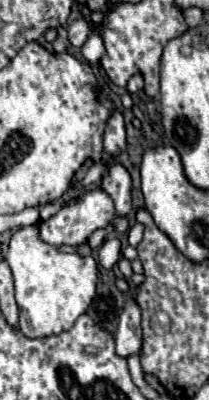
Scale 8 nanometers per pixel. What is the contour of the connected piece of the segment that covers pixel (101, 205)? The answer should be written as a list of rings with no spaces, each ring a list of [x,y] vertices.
[[[94,189],[94,191],[82,193],[80,203],[68,203],[62,211],[58,211],[50,219],[42,221],[40,223],[40,237],[42,237],[42,241],[46,241],[50,245],[56,245],[56,247],[60,247],[60,245],[74,245],[74,247],[78,247],[78,245],[86,243],[88,237],[96,229],[106,227],[112,219],[114,219],[114,203],[112,203],[112,199],[104,191]]]

